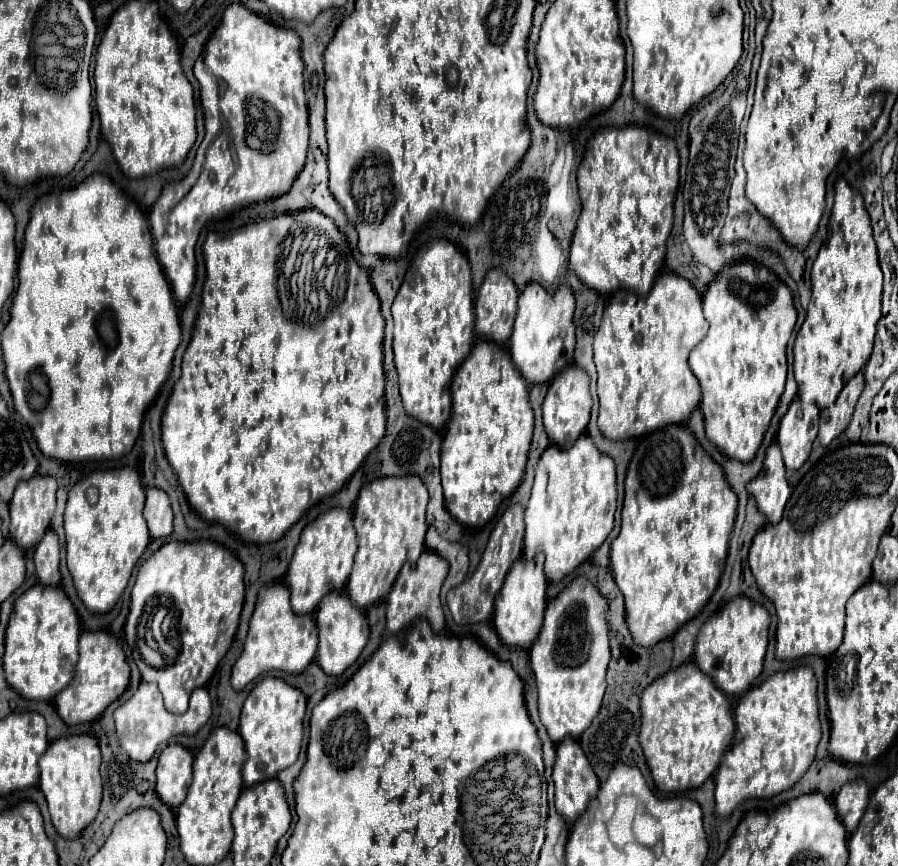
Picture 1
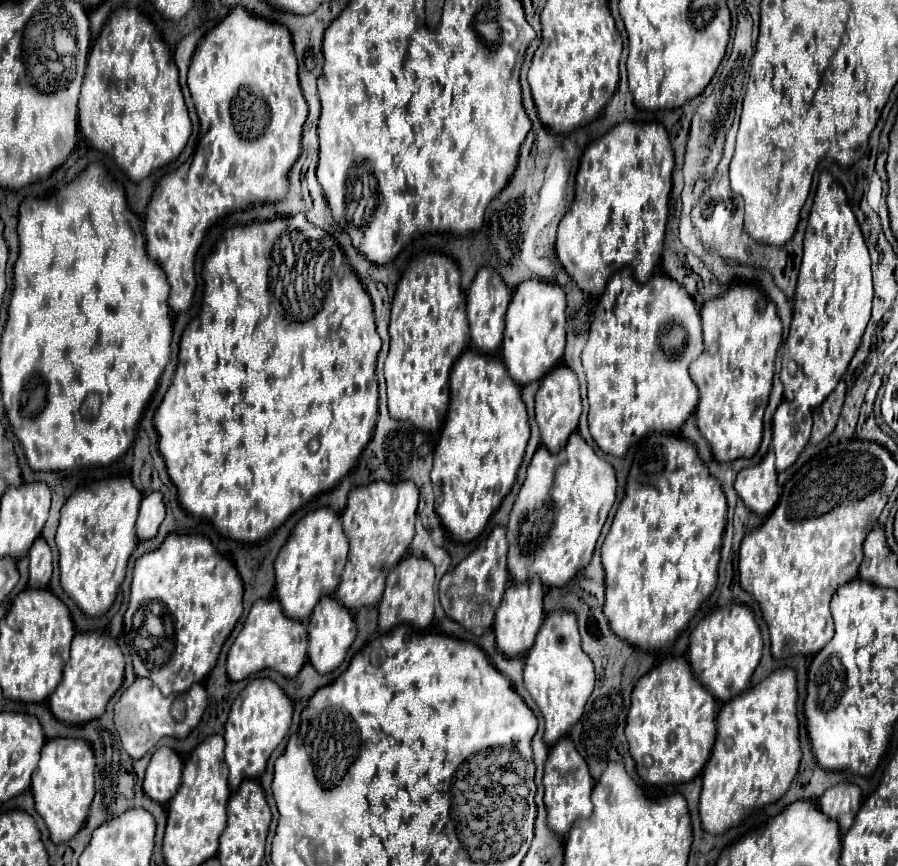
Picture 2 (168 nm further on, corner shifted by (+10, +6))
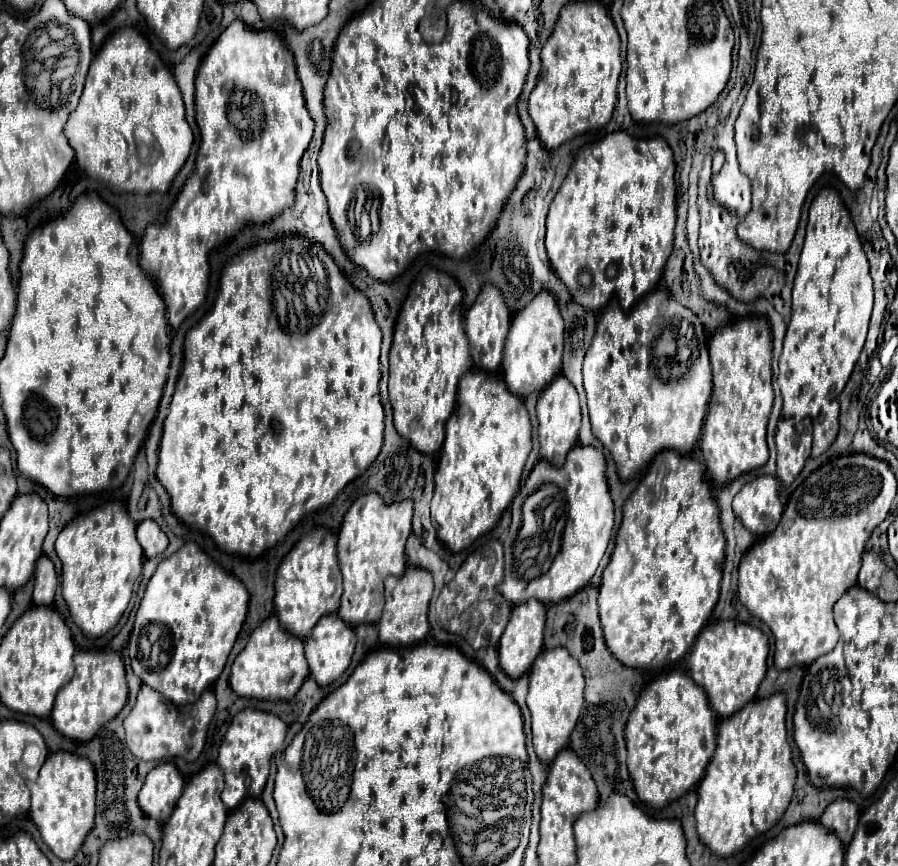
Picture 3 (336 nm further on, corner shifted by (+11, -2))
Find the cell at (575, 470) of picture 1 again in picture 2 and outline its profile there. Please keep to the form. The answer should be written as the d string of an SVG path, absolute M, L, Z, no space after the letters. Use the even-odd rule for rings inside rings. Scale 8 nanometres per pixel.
M573 432L571 434L571 438L569 438L569 442L567 442L567 446L563 448L563 452L559 452L559 454L551 454L545 446L541 446L537 452L535 452L535 456L533 456L533 460L531 460L531 464L529 464L529 470L527 470L527 478L525 478L525 482L523 482L523 486L521 486L521 490L519 490L519 494L517 494L517 500L515 500L515 504L513 504L513 510L511 510L511 518L509 518L509 524L507 524L507 542L509 542L509 574L511 574L511 580L515 580L515 582L529 582L531 578L539 578L541 580L541 584L543 586L547 586L547 588L561 588L563 584L567 584L579 570L583 570L589 562L591 562L591 558L593 558L593 552L595 552L595 544L597 544L597 538L599 538L599 534L601 534L601 528L603 528L603 524L605 524L605 520L607 520L607 514L609 514L609 510L611 510L611 506L613 506L613 502L615 502L615 496L617 496L617 478L615 478L615 470L613 470L613 466L605 460L605 458L599 458L597 454L595 454L595 450L581 438L581 434L579 432ZM551 492L569 492L569 498L565 498L565 496L555 496L555 502L553 502L553 498L551 498ZM585 516L585 518L583 518ZM563 550L567 550L567 554L569 554L569 558L561 558L561 554L563 554Z

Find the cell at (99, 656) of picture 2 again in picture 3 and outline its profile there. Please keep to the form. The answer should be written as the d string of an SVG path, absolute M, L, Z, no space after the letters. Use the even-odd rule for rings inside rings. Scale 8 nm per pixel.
M78 650L74 654L74 664L76 664L74 680L70 680L70 684L58 692L50 718L54 728L62 736L86 742L90 740L90 736L94 736L94 732L98 732L102 724L110 722L124 708L128 698L128 684L124 662L118 652Z

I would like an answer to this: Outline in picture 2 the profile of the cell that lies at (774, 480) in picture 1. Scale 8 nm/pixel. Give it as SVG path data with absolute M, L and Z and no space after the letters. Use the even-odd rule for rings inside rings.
M769 452L761 464L741 470L735 480L735 490L747 510L759 516L769 516L779 500L773 452Z

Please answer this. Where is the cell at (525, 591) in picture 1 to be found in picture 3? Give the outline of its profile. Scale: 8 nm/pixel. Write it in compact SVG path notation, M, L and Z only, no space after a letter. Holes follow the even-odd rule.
M528 600L512 608L508 626L498 642L502 670L508 676L522 676L530 670L534 658L542 652L542 630L546 606L538 600Z

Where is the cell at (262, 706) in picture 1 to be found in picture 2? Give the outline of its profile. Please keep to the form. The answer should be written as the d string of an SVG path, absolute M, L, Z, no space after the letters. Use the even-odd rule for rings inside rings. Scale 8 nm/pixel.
M257 678L237 696L225 722L225 760L229 766L229 786L235 792L247 778L259 778L267 760L289 732L293 704L285 692L269 678Z

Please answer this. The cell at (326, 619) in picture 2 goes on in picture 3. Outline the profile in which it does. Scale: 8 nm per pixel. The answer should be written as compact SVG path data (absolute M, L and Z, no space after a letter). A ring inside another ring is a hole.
M336 614L322 616L310 634L310 640L304 640L306 660L314 680L320 686L338 680L350 666L354 646L356 634L344 620Z

